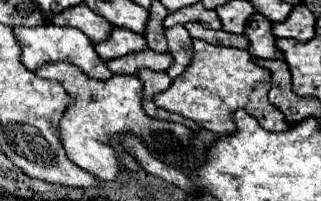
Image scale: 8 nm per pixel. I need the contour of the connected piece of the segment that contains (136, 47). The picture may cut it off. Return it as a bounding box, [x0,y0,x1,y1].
[94,27,148,59]

